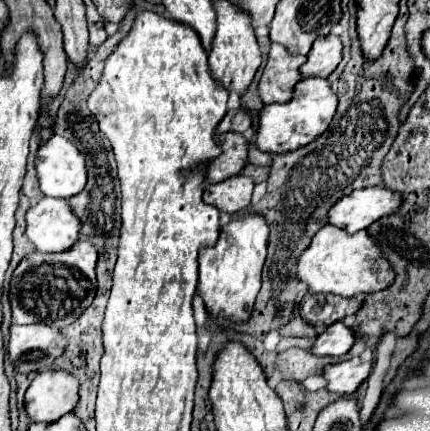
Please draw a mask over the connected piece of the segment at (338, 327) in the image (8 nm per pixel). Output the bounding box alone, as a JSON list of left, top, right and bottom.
[312,321,356,357]

